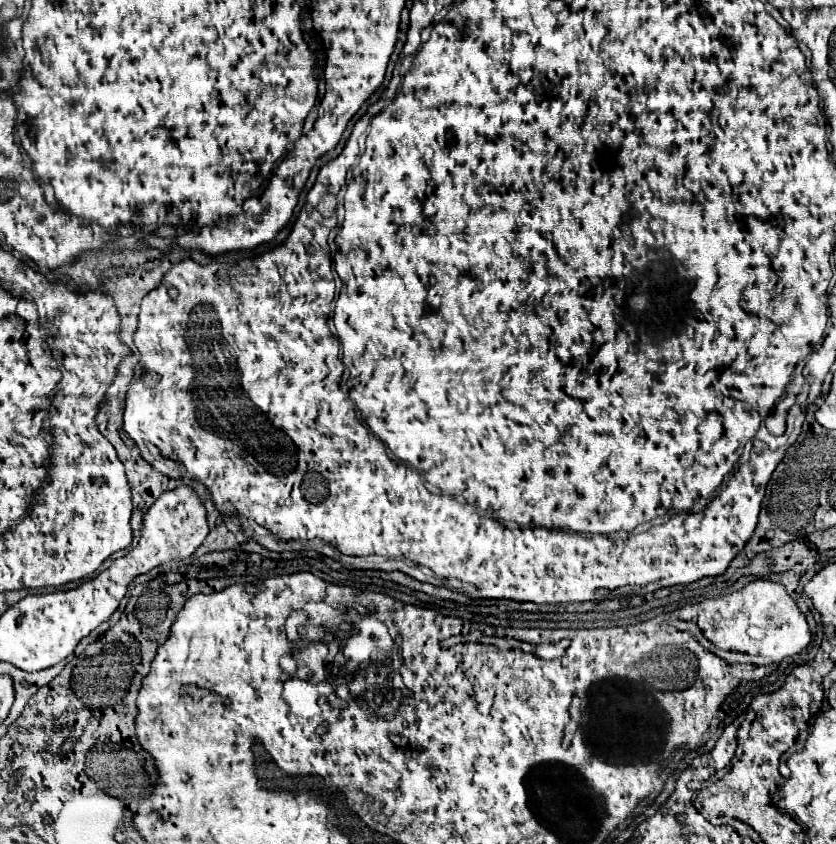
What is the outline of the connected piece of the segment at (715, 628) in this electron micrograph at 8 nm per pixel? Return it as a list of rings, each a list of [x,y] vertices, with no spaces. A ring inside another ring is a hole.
[[[755,580],[733,594],[725,594],[725,596],[695,604],[691,612],[703,612],[703,620],[699,620],[699,628],[703,636],[717,648],[739,650],[755,656],[761,654],[761,658],[767,658],[773,664],[777,664],[773,658],[777,658],[781,652],[783,652],[783,658],[793,656],[801,652],[811,640],[809,626],[805,622],[803,612],[797,608],[795,600],[785,592],[781,584],[769,582],[769,580]]]

